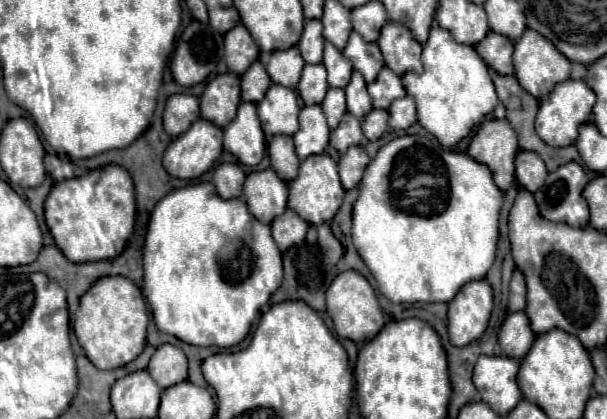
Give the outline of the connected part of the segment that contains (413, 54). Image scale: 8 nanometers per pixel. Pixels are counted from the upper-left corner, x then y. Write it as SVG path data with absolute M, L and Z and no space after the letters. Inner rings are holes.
M388 21L382 27L378 47L384 55L386 67L394 69L394 73L398 75L404 75L408 71L422 73L422 63L420 63L422 45L412 37L412 33L404 25Z

